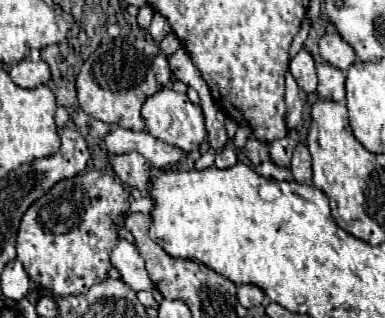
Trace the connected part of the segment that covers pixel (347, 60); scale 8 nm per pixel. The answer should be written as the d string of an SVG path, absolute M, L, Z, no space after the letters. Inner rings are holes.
M330 31L320 39L320 55L324 61L342 71L346 71L358 59L354 49L336 31Z

